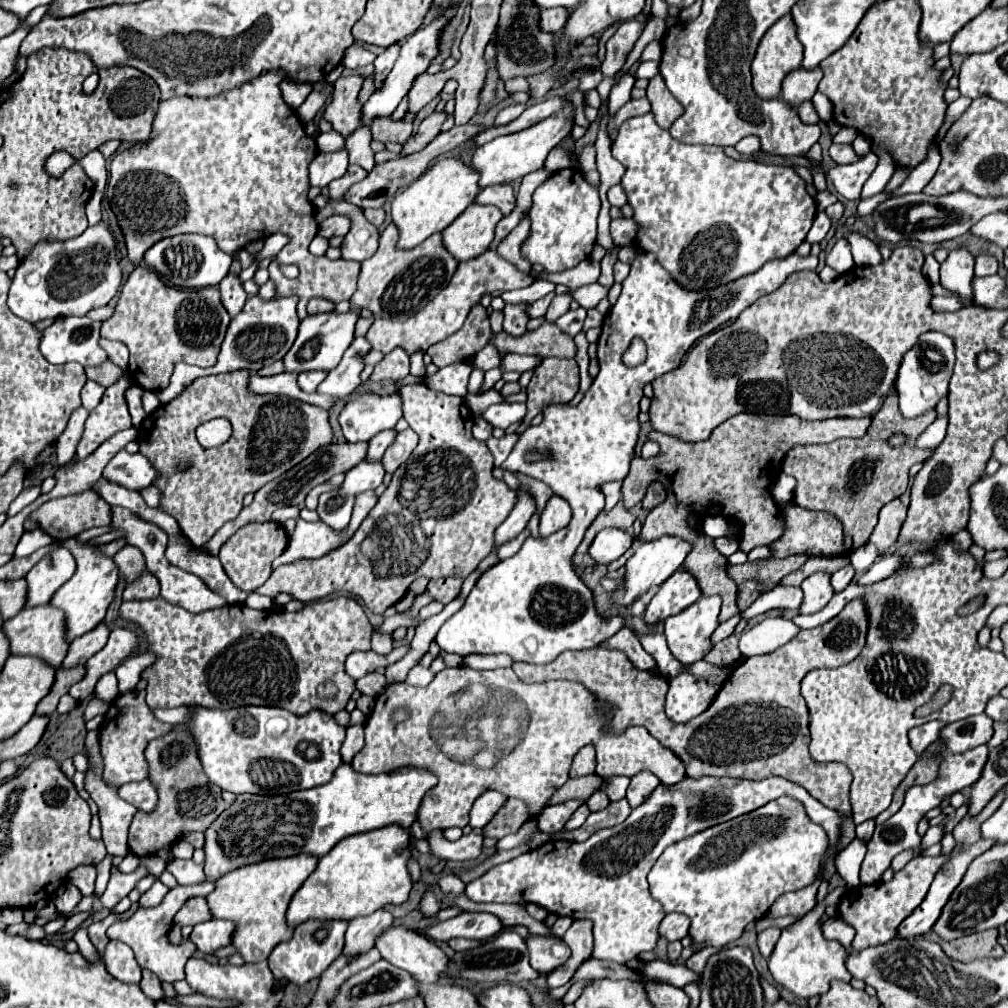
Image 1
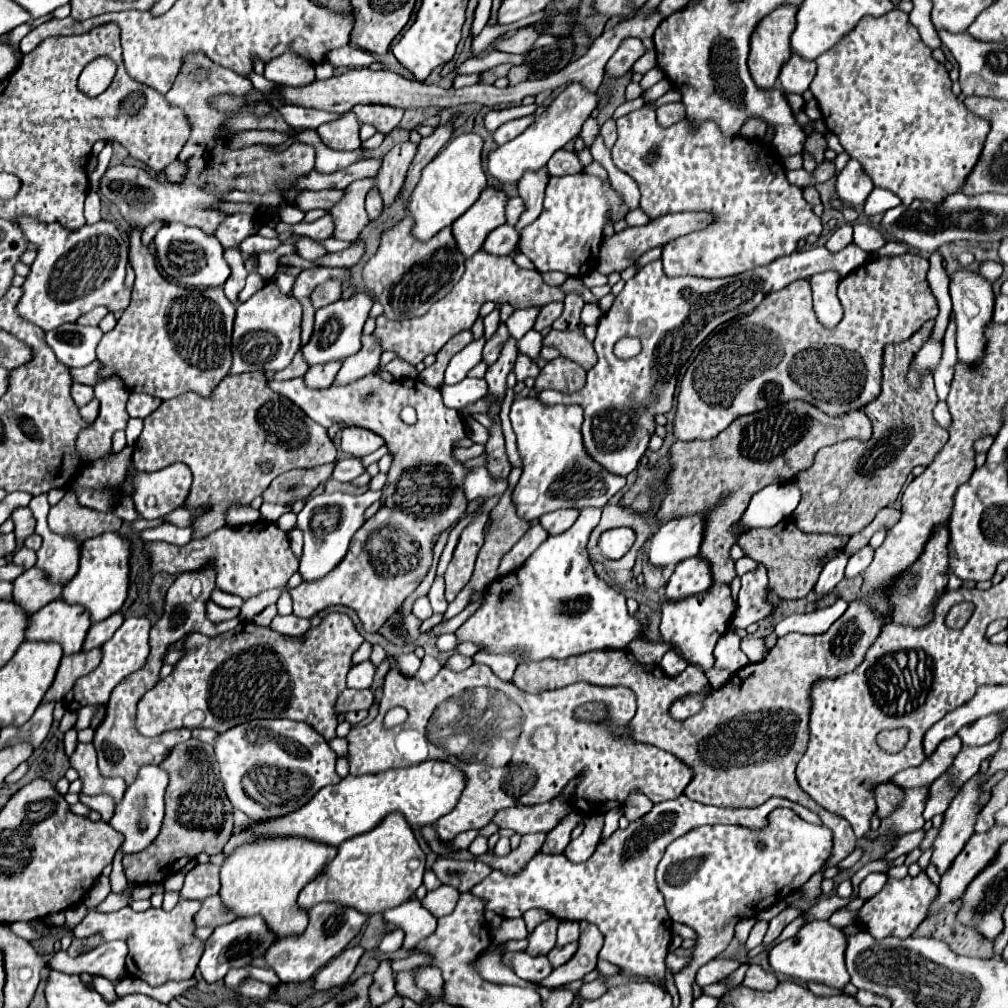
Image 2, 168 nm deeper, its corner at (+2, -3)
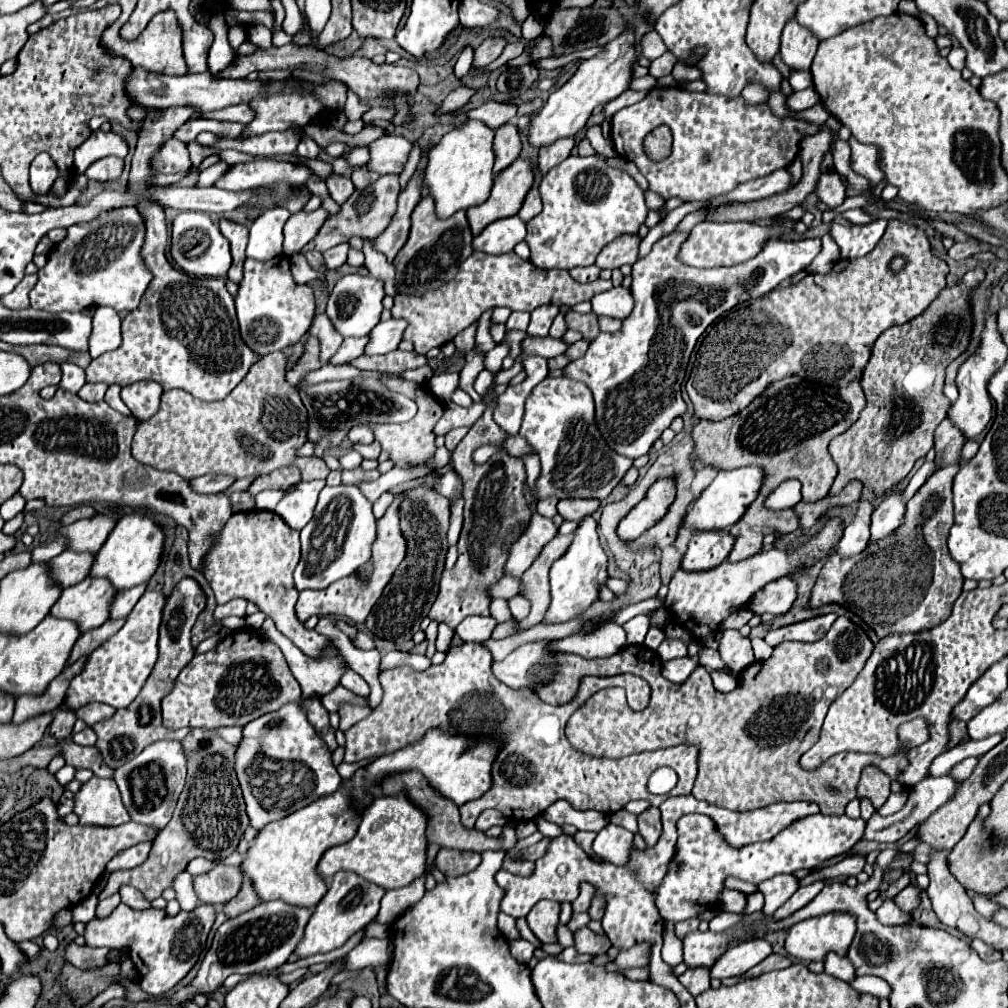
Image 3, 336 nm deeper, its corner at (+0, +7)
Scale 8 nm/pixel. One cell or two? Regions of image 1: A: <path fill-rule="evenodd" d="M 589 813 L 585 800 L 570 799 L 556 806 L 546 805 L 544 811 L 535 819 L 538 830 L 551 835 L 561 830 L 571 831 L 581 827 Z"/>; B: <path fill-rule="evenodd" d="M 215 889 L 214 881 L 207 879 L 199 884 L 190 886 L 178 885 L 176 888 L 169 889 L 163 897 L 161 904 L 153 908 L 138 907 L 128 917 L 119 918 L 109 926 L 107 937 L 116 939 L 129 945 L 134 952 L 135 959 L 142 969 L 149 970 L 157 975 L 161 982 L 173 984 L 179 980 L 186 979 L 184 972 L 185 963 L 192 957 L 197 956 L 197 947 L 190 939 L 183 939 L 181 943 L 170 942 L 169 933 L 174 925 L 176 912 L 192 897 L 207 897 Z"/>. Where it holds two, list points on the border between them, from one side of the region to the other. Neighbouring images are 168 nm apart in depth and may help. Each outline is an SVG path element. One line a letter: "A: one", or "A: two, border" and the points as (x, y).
A: two, border (585, 803), (566, 820), (562, 825), (562, 829)
B: one

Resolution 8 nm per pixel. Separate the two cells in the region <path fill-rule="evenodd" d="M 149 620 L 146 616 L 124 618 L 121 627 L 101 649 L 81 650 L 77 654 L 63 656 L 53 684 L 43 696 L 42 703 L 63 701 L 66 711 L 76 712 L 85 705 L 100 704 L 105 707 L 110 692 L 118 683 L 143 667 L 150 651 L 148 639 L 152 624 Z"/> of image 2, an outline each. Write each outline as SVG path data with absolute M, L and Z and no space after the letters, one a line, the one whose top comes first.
M146 616L124 618L121 627L115 631L111 640L101 647L102 658L97 668L89 672L89 675L81 676L67 692L63 703L66 711L78 712L85 705L100 704L105 707L110 699L110 692L130 673L143 667L149 655L149 635L152 629L150 619Z
M101 649L77 652L74 655L63 656L54 677L53 684L43 696L42 703L57 703L63 701L67 692L71 691L77 679L89 675L98 667L102 658Z

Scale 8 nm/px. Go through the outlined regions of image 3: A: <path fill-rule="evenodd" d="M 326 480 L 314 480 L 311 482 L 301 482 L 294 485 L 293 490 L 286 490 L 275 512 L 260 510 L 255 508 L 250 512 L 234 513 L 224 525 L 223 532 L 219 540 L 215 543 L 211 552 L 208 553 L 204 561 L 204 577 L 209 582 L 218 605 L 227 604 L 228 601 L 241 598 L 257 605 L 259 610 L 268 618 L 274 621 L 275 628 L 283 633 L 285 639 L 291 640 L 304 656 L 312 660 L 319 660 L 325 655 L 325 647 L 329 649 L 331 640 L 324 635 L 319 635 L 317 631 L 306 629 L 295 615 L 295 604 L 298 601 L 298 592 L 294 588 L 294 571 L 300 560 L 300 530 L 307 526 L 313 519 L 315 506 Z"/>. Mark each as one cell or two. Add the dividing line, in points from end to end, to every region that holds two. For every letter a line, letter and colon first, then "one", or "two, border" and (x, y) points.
A: two, border (273, 512), (278, 514), (293, 528), (299, 530)

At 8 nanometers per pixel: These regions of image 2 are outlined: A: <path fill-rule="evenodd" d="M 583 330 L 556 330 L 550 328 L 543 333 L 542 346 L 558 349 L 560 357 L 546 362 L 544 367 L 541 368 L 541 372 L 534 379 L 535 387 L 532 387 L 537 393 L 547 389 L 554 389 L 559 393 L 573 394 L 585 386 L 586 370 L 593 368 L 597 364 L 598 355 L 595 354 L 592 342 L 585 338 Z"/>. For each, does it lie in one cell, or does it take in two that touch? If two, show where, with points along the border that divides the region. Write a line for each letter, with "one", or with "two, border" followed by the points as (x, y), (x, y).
A: two, border (560, 356), (570, 358), (585, 370)

